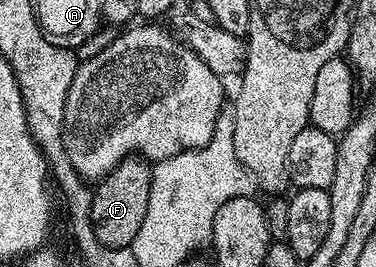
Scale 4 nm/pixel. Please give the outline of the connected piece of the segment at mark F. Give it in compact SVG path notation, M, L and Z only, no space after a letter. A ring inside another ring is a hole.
M133 155L127 157L112 173L106 176L95 186L92 194L92 223L94 235L101 244L115 249L129 248L138 235L138 227L142 227L142 219L146 216L146 203L150 201L150 179L152 165Z

